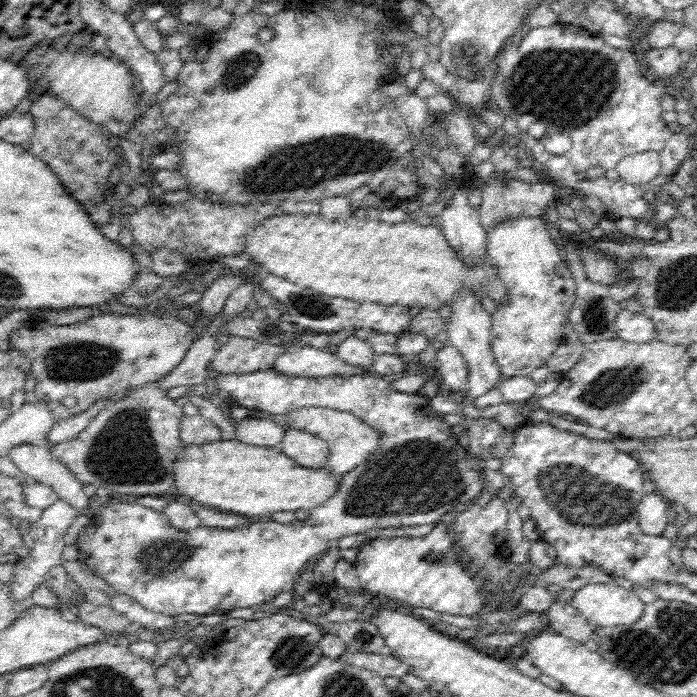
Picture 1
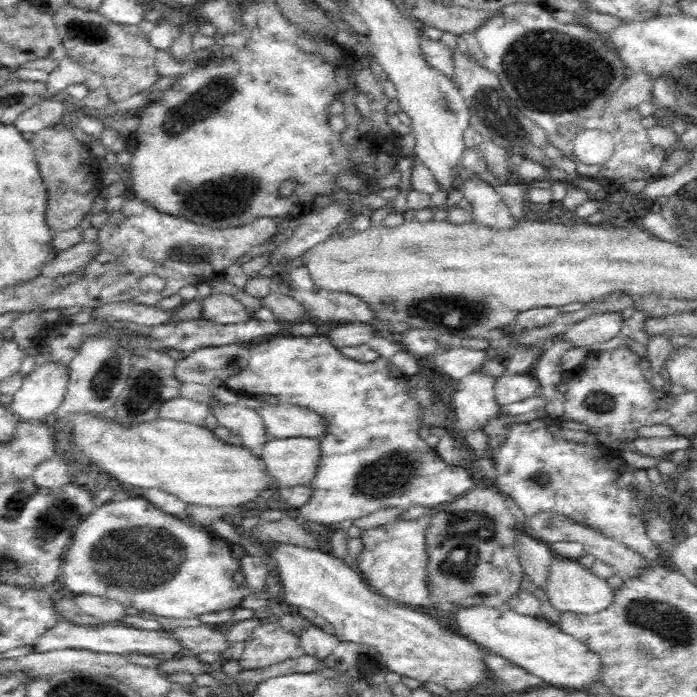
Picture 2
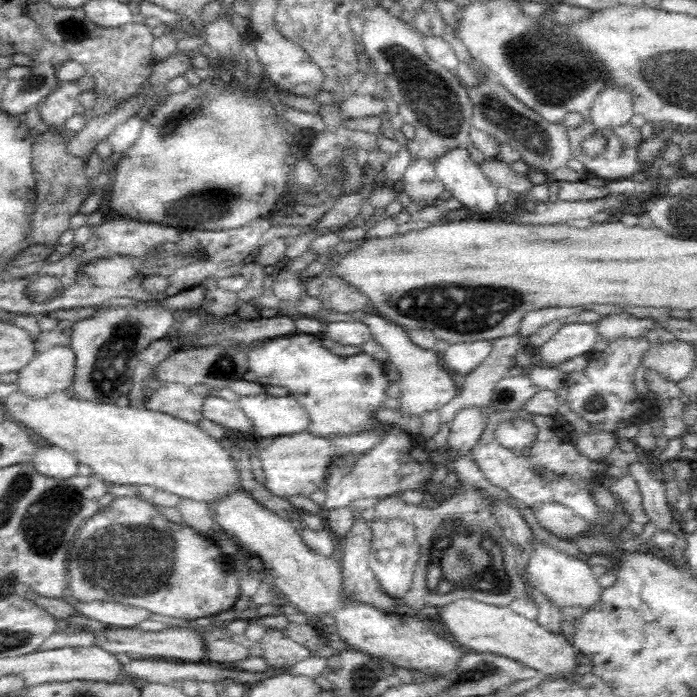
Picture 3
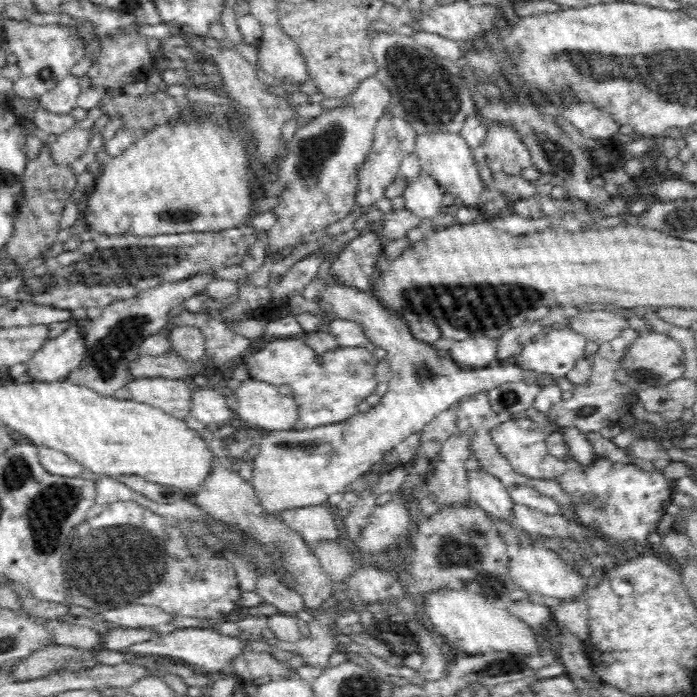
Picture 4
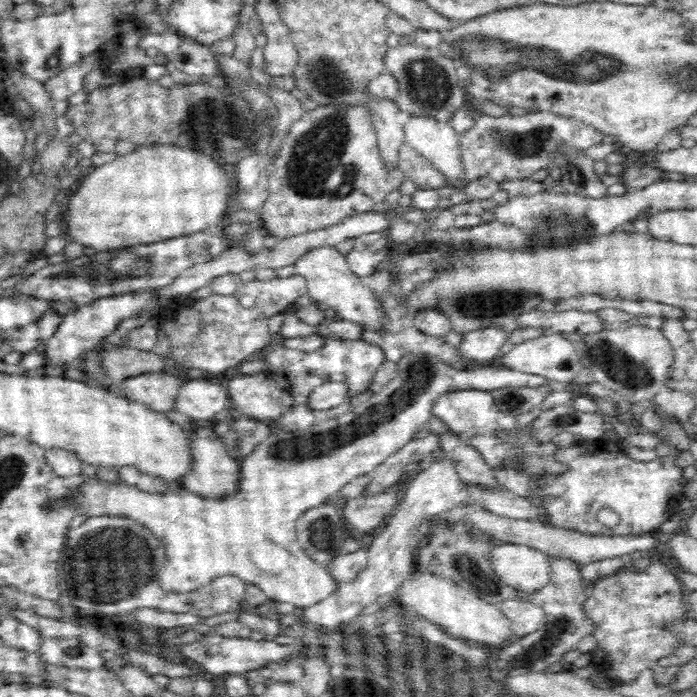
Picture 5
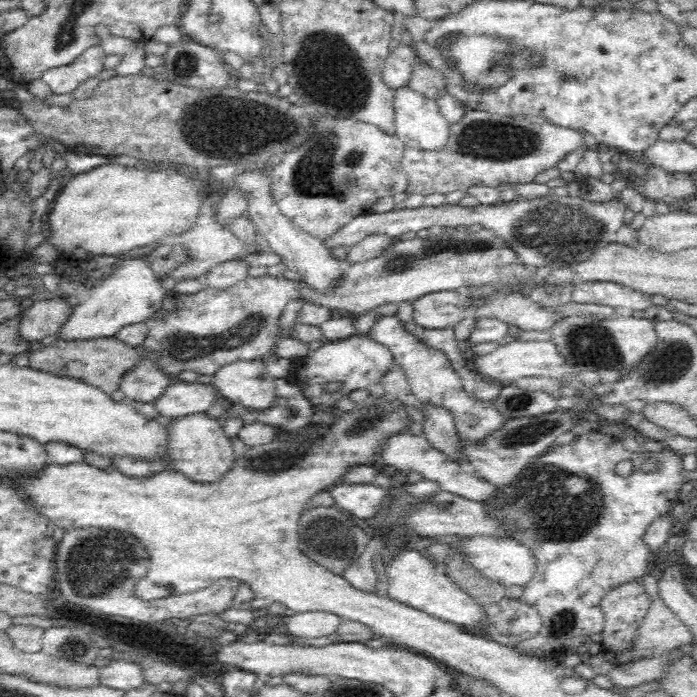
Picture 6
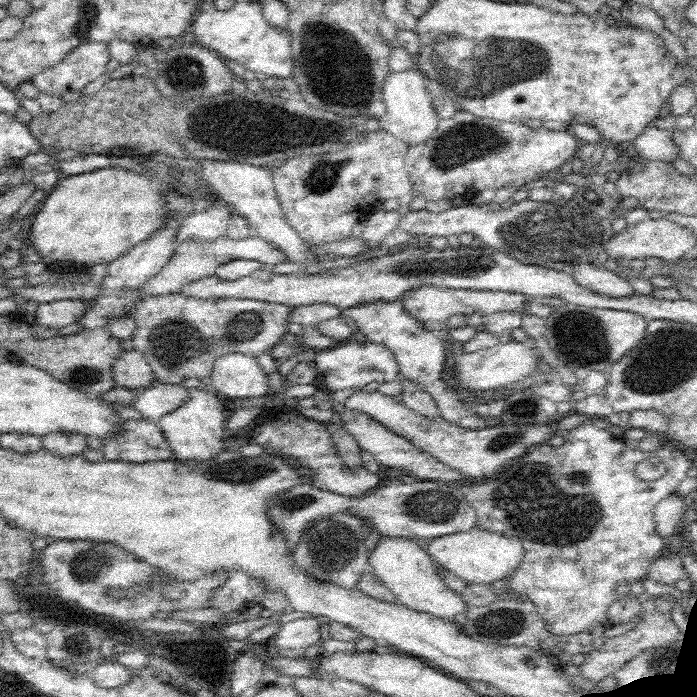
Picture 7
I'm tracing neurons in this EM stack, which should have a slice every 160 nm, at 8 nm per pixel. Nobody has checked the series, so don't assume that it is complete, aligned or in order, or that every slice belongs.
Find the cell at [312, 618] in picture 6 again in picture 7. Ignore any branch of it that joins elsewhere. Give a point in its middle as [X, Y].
[300, 635]

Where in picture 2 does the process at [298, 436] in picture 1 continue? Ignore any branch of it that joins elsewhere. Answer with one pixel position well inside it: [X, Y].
[293, 463]

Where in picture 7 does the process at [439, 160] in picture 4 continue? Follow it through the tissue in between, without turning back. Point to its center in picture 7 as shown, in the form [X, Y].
[410, 117]

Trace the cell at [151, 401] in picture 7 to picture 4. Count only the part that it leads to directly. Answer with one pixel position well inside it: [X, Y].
[209, 406]

